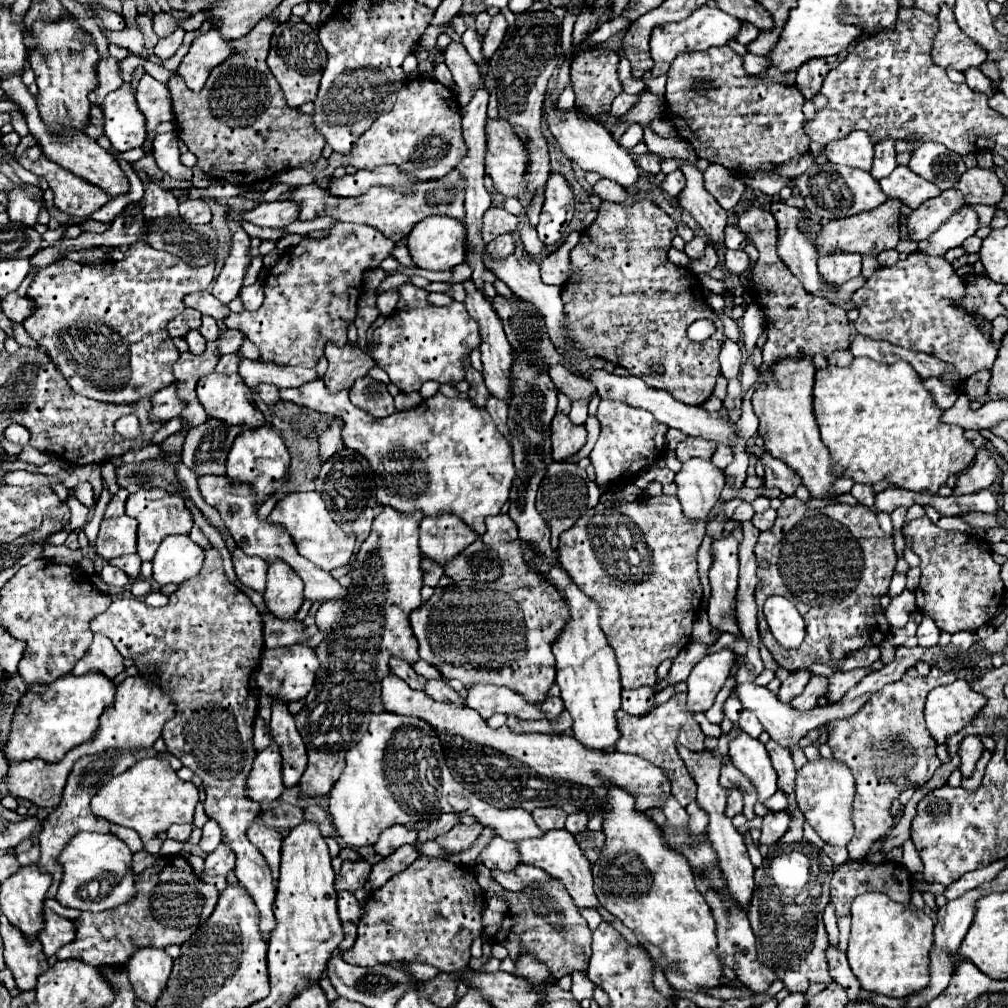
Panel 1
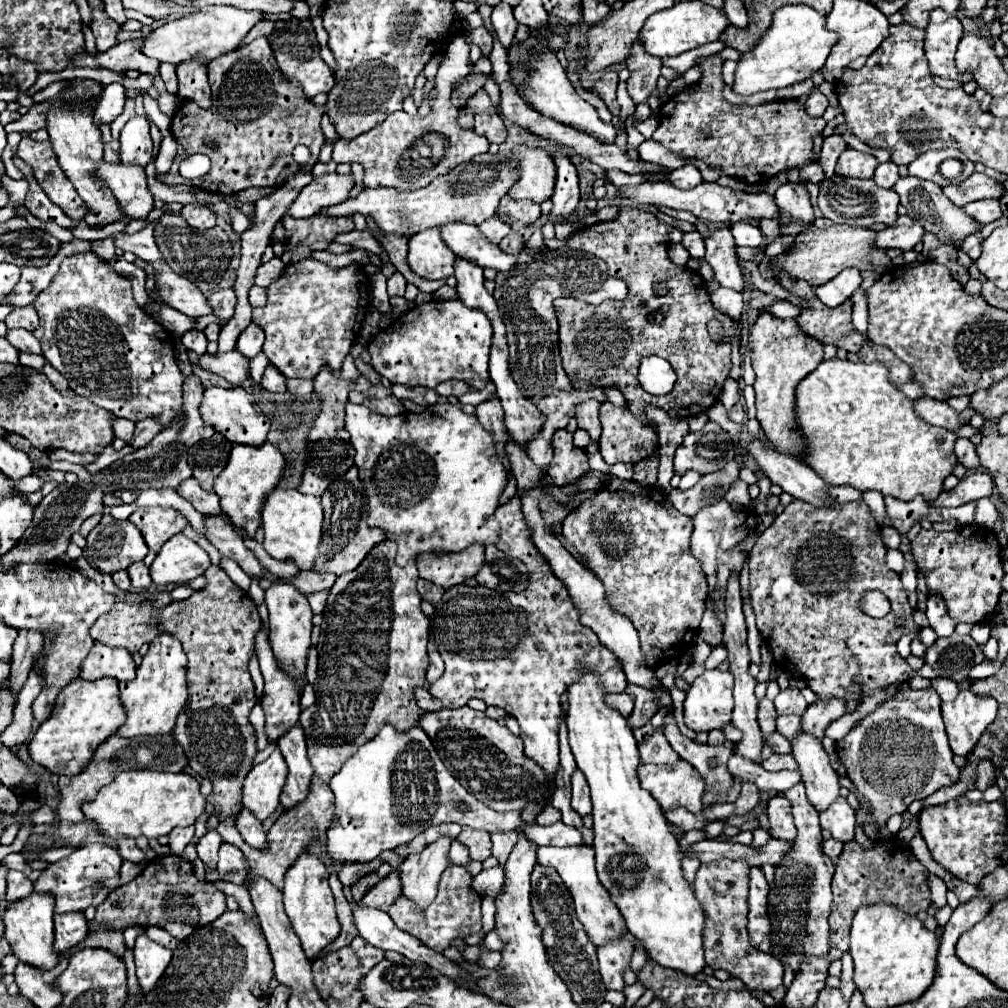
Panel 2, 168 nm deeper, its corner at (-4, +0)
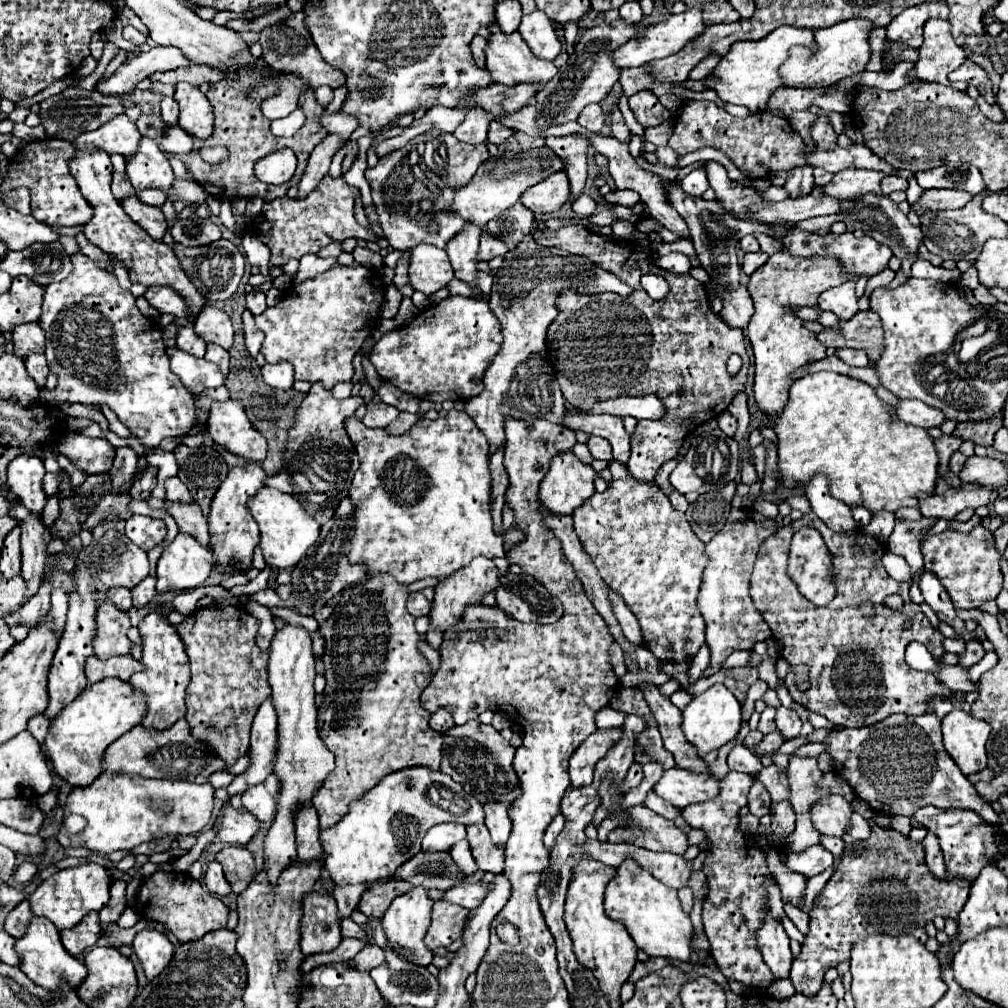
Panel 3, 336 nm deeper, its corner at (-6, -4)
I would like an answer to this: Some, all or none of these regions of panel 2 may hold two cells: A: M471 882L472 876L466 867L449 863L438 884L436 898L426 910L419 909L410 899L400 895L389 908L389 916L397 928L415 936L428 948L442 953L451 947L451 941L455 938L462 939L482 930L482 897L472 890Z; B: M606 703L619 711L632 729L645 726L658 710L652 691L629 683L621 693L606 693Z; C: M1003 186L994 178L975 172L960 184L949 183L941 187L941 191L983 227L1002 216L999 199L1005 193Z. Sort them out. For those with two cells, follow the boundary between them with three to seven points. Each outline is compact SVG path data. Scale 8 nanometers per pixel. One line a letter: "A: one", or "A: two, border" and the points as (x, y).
A: one
B: two, border (624, 692), (633, 699), (631, 713), (626, 719)
C: two, border (998, 199), (976, 199), (961, 206)

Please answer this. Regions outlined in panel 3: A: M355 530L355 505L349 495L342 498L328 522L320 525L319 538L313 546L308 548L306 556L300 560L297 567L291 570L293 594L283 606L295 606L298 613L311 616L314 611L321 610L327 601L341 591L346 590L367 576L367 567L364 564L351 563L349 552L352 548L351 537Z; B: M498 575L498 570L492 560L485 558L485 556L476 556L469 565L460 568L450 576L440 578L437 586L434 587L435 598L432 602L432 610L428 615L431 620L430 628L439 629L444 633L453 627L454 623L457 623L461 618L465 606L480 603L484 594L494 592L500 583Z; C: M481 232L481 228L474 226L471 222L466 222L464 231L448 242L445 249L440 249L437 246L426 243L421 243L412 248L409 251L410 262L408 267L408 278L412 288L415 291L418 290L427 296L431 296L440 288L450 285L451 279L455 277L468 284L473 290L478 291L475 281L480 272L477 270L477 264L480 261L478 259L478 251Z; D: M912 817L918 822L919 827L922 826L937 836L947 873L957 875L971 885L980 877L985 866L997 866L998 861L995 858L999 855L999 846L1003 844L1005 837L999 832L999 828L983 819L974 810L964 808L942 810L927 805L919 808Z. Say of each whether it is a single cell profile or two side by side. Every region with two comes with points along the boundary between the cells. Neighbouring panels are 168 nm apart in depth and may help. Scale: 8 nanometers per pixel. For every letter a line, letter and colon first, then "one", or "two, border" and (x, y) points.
A: one
B: one
C: two, border (445, 249), (450, 263), (454, 276)
D: one

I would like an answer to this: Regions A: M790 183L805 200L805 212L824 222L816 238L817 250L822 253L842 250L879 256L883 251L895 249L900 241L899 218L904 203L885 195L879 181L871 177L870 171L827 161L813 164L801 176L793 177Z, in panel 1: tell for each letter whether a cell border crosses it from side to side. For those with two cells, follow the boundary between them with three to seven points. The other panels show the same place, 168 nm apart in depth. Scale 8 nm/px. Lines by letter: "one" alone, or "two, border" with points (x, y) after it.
A: two, border (888, 197), (881, 204), (873, 208), (824, 222)

